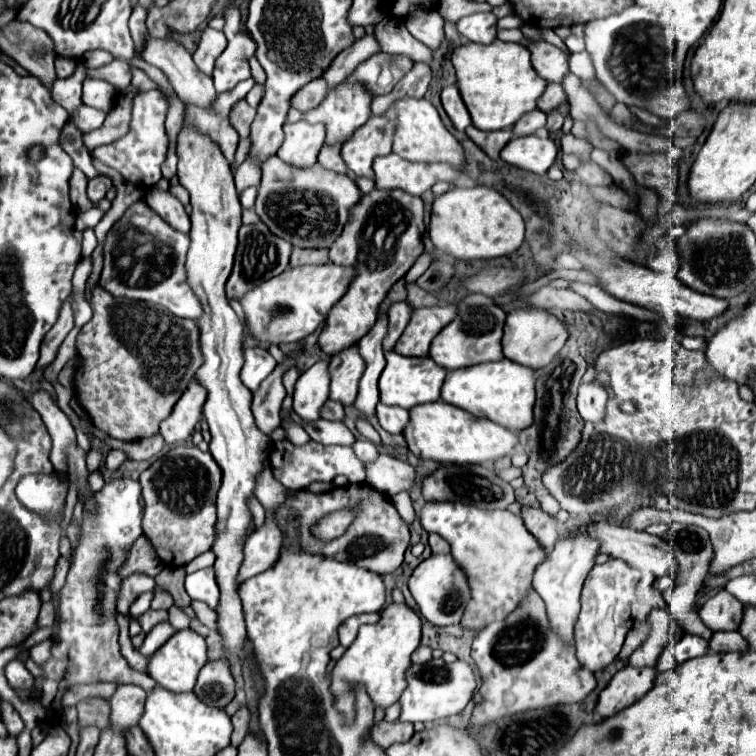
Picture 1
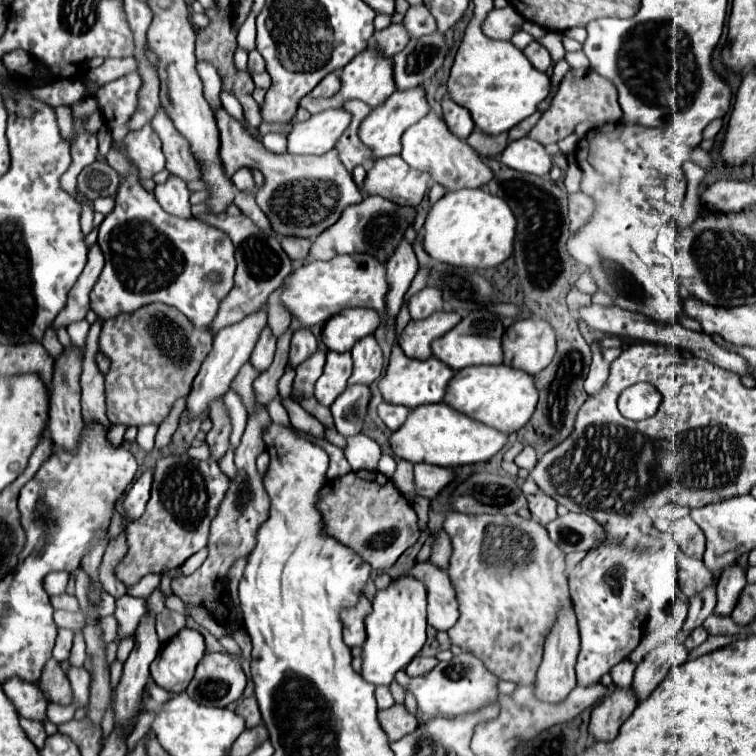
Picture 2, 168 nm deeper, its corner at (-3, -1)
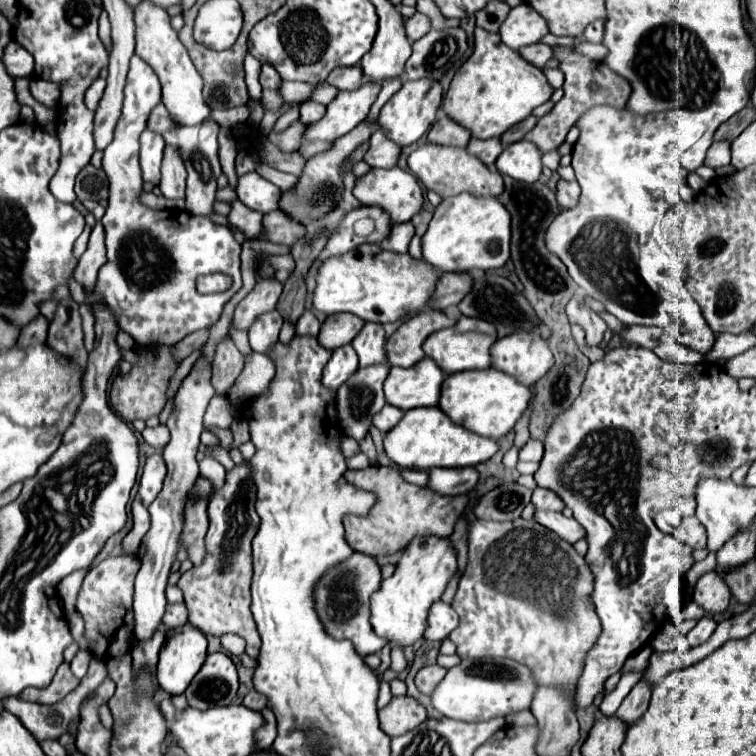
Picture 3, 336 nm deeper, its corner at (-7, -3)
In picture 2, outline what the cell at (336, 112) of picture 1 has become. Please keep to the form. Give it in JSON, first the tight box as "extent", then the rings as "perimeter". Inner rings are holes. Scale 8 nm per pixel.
{"extent":[300,45,396,113],"perimeter":[[[376,45],[368,47],[366,51],[362,51],[360,55],[356,55],[344,69],[342,69],[342,89],[336,97],[330,97],[330,99],[314,99],[310,95],[304,95],[300,99],[300,107],[308,109],[310,113],[320,113],[324,109],[332,109],[332,107],[342,107],[342,103],[346,99],[360,99],[360,101],[366,101],[370,107],[378,107],[380,103],[384,103],[392,91],[396,89],[396,83],[392,81],[392,59],[390,57],[384,57]]]}

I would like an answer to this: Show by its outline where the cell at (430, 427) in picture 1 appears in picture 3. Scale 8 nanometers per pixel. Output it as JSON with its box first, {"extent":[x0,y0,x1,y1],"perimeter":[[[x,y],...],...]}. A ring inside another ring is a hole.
{"extent":[384,407,500,471],"perimeter":[[[416,407],[406,411],[404,419],[388,431],[384,437],[384,449],[386,455],[400,467],[428,471],[430,467],[474,467],[488,461],[500,447],[498,441],[476,435],[466,427],[452,423],[440,407]]]}

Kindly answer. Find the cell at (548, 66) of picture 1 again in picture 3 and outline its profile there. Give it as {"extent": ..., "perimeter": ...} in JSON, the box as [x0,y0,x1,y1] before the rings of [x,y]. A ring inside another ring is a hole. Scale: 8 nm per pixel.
{"extent":[518,43,554,69],"perimeter":[[[542,43],[522,47],[522,49],[518,49],[518,53],[520,53],[528,63],[532,63],[532,65],[536,65],[536,67],[540,67],[540,69],[542,69],[542,67],[544,67],[552,57],[554,57],[552,47],[542,45]]]}

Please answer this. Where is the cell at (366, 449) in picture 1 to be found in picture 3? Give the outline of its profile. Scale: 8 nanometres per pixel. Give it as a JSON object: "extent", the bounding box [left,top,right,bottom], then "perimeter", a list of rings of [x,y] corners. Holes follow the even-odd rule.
{"extent":[400,469,428,487],"perimeter":[[[402,469],[400,473],[402,473],[402,477],[404,477],[408,483],[414,483],[414,485],[420,485],[420,487],[426,487],[426,483],[428,483],[428,475],[426,475],[426,471]]]}

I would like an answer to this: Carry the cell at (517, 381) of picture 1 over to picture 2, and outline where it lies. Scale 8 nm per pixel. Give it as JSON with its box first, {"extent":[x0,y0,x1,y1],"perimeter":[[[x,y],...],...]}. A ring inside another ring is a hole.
{"extent":[444,365,538,433],"perimeter":[[[508,365],[464,367],[454,373],[454,379],[448,383],[444,403],[464,415],[470,415],[474,421],[488,423],[494,429],[502,429],[502,433],[514,433],[532,417],[538,403],[538,391],[532,375]]]}

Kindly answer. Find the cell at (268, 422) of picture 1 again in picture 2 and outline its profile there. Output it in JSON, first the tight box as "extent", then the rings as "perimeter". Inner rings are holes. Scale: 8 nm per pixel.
{"extent":[288,329,318,367],"perimeter":[[[296,329],[292,335],[292,345],[290,345],[290,359],[288,363],[292,367],[300,365],[304,359],[308,359],[314,351],[318,349],[318,339],[312,335],[310,329]]]}

